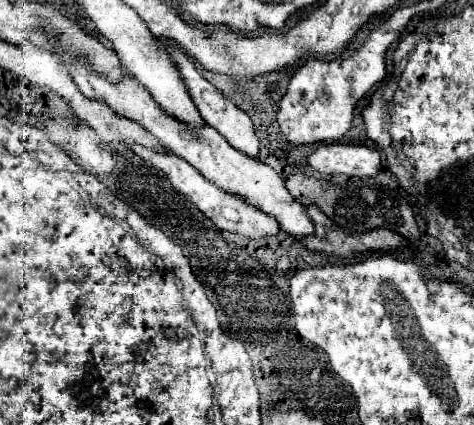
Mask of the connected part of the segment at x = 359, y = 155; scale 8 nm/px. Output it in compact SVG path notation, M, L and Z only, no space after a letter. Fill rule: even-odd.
M330 142L318 146L308 164L320 174L346 174L346 176L374 176L380 170L380 152L368 146L346 142Z

